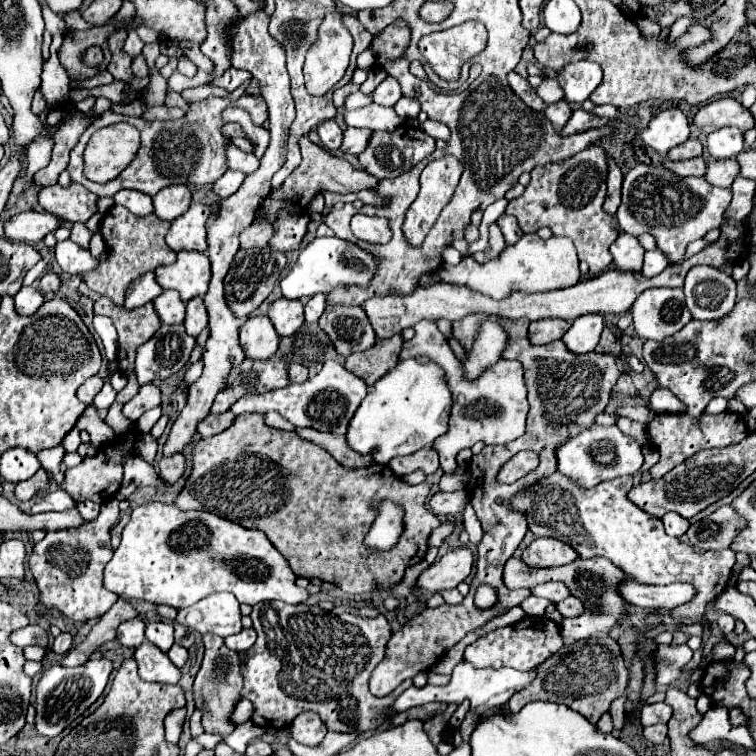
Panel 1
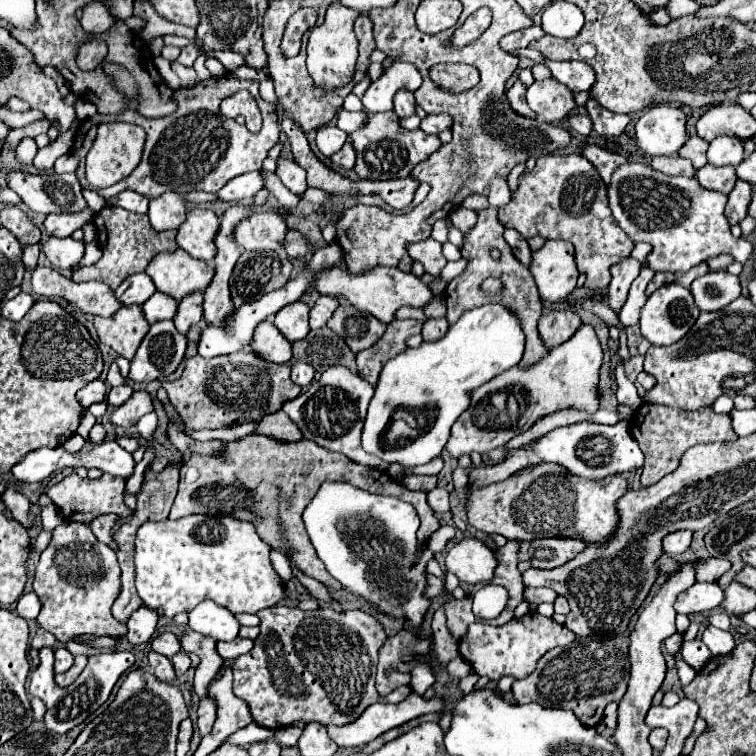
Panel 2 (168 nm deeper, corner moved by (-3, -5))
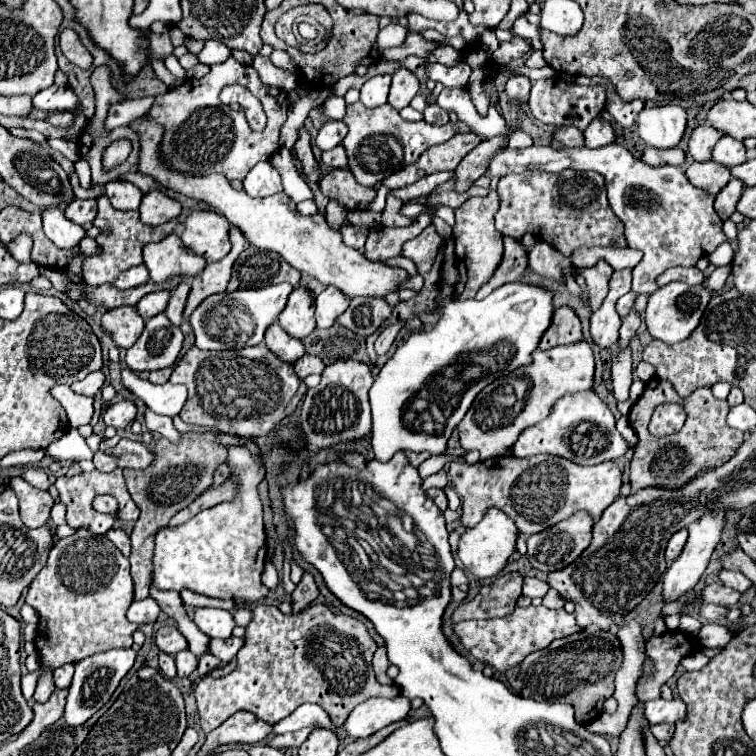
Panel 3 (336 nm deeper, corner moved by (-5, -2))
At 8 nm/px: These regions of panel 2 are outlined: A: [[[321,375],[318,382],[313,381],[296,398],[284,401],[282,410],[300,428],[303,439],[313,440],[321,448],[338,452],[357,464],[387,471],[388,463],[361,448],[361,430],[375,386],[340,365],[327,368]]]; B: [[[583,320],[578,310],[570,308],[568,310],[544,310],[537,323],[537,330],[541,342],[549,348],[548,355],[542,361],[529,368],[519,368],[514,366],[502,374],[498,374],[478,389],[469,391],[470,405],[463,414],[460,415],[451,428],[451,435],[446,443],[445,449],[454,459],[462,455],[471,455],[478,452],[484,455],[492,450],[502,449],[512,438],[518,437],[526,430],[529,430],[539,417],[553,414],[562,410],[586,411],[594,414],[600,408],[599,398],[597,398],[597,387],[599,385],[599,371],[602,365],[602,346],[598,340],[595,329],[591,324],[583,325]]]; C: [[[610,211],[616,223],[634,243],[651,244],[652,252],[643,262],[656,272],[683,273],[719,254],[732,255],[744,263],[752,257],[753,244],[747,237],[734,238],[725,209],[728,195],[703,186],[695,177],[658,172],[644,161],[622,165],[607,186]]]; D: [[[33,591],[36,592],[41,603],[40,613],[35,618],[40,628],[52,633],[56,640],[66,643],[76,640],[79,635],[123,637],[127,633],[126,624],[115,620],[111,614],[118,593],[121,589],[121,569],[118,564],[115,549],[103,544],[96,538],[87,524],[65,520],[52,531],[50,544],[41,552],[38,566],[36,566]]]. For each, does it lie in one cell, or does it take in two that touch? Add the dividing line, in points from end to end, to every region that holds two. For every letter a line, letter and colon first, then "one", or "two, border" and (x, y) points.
A: one
B: two, border (582, 324), (565, 342), (549, 349)
C: one
D: one

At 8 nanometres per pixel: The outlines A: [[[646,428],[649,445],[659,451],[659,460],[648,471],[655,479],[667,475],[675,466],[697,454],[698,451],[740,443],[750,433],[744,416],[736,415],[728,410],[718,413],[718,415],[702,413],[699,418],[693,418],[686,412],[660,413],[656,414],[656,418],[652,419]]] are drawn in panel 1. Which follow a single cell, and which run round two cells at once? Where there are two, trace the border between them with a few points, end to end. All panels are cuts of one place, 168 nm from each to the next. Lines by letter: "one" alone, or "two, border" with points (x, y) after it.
A: one

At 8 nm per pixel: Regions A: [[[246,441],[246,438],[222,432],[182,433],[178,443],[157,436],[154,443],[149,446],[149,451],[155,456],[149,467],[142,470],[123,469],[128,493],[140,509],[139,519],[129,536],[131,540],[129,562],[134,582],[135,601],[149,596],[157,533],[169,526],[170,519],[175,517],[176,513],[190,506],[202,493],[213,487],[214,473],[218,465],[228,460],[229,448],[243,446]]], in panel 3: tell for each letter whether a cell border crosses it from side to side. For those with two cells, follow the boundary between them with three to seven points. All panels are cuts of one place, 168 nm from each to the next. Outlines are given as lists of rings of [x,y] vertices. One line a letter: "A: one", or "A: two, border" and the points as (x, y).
A: one

